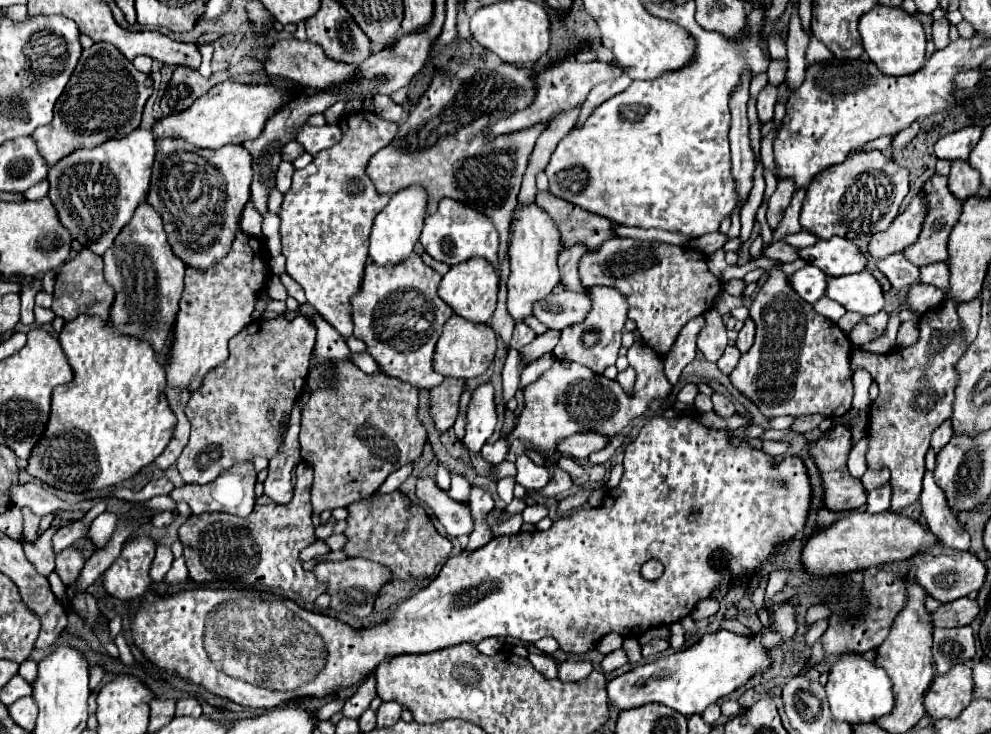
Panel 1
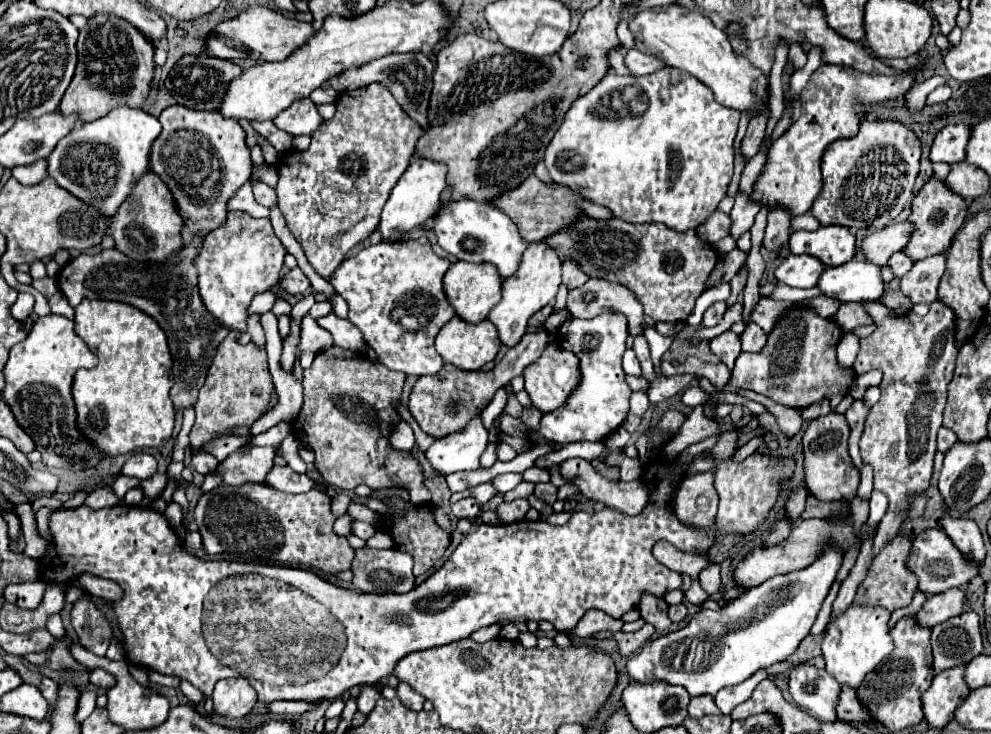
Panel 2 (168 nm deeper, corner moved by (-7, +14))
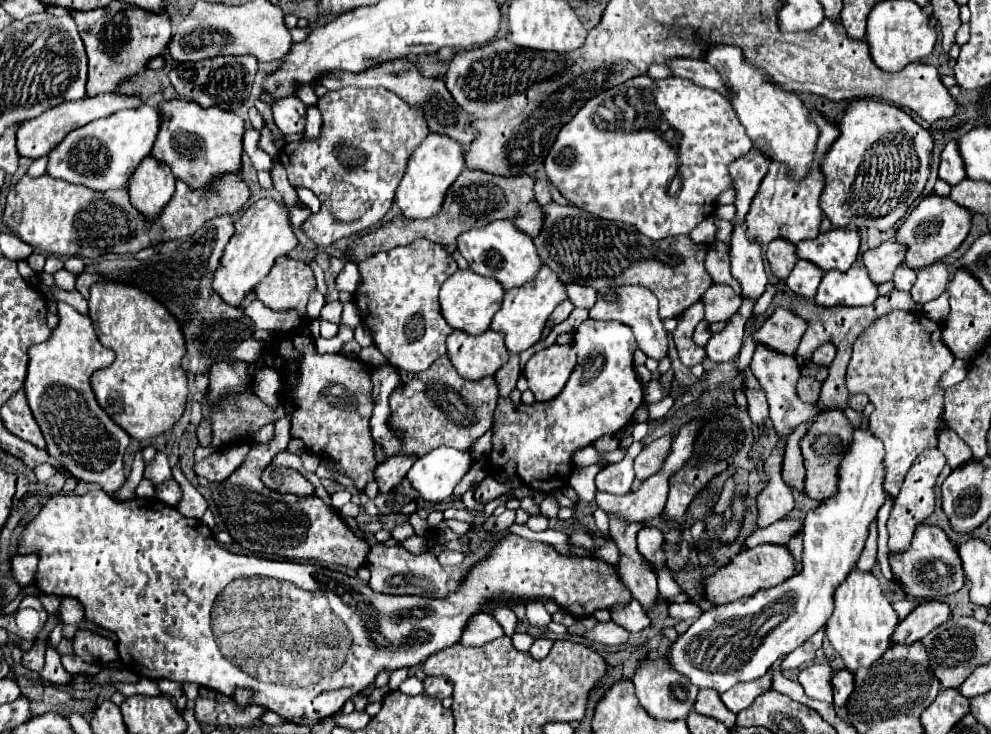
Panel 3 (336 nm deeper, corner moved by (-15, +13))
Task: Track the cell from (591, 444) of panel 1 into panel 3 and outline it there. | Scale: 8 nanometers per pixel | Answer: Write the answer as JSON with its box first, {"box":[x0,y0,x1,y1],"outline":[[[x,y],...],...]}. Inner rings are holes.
{"box":[489,320,643,494],"outline":[[[585,320],[573,338],[577,350],[577,366],[567,386],[551,402],[515,404],[509,396],[497,398],[491,428],[489,470],[499,472],[509,460],[515,462],[517,476],[525,486],[551,494],[567,486],[575,468],[573,454],[597,438],[615,436],[633,422],[635,410],[643,404],[643,384],[633,370],[635,338],[621,322]]]}

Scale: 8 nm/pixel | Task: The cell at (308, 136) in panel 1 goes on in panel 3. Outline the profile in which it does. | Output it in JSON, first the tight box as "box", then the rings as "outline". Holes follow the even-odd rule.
{"box":[273,98,305,134],"outline":[[[283,98],[283,102],[273,104],[273,122],[283,134],[303,132],[305,128],[305,104],[299,98]]]}

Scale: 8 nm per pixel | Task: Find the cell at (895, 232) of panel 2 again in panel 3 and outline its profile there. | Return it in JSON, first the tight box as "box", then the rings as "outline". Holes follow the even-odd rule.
{"box":[863,242,905,284],"outline":[[[883,242],[881,246],[867,250],[863,254],[863,262],[865,262],[865,270],[869,274],[869,278],[875,284],[883,284],[883,282],[891,282],[893,280],[893,272],[899,264],[903,264],[905,260],[905,246],[897,244],[897,242]]]}

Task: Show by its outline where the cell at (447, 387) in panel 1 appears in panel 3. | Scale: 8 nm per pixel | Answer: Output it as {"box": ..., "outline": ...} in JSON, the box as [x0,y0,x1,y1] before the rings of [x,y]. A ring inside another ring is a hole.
{"box":[389,356,499,458],"outline":[[[447,356],[439,358],[425,372],[415,374],[409,384],[395,388],[389,396],[389,428],[403,438],[399,454],[419,458],[439,446],[469,450],[475,440],[491,428],[497,396],[499,390],[493,376],[471,382],[457,374]]]}

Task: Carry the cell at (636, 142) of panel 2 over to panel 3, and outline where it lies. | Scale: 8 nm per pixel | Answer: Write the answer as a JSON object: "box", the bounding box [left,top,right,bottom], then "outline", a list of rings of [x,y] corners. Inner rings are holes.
{"box":[543,76,751,240],"outline":[[[637,76],[627,80],[625,84],[613,86],[611,90],[605,90],[603,94],[591,98],[577,114],[563,126],[563,130],[557,134],[557,140],[553,142],[547,158],[543,160],[543,170],[551,184],[561,192],[563,198],[567,198],[569,204],[587,210],[589,214],[595,214],[605,220],[619,220],[625,224],[635,226],[641,234],[645,234],[651,240],[663,240],[667,236],[677,236],[677,234],[689,234],[699,222],[709,218],[715,212],[715,200],[723,190],[731,188],[731,178],[727,174],[727,168],[733,160],[741,158],[751,150],[751,140],[747,138],[743,124],[739,118],[735,118],[735,110],[731,110],[731,102],[723,98],[721,94],[715,94],[715,90],[705,90],[701,86],[695,86],[693,82],[687,82],[685,78],[667,78],[667,80],[651,80],[649,76]]]}

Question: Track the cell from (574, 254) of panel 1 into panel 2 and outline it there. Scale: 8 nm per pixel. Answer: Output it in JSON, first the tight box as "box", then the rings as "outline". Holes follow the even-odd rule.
{"box":[563,261,589,289],"outline":[[[565,261],[563,263],[563,283],[569,289],[583,285],[587,279],[589,277],[583,273],[583,269],[579,269],[579,265],[575,265],[575,261]]]}

